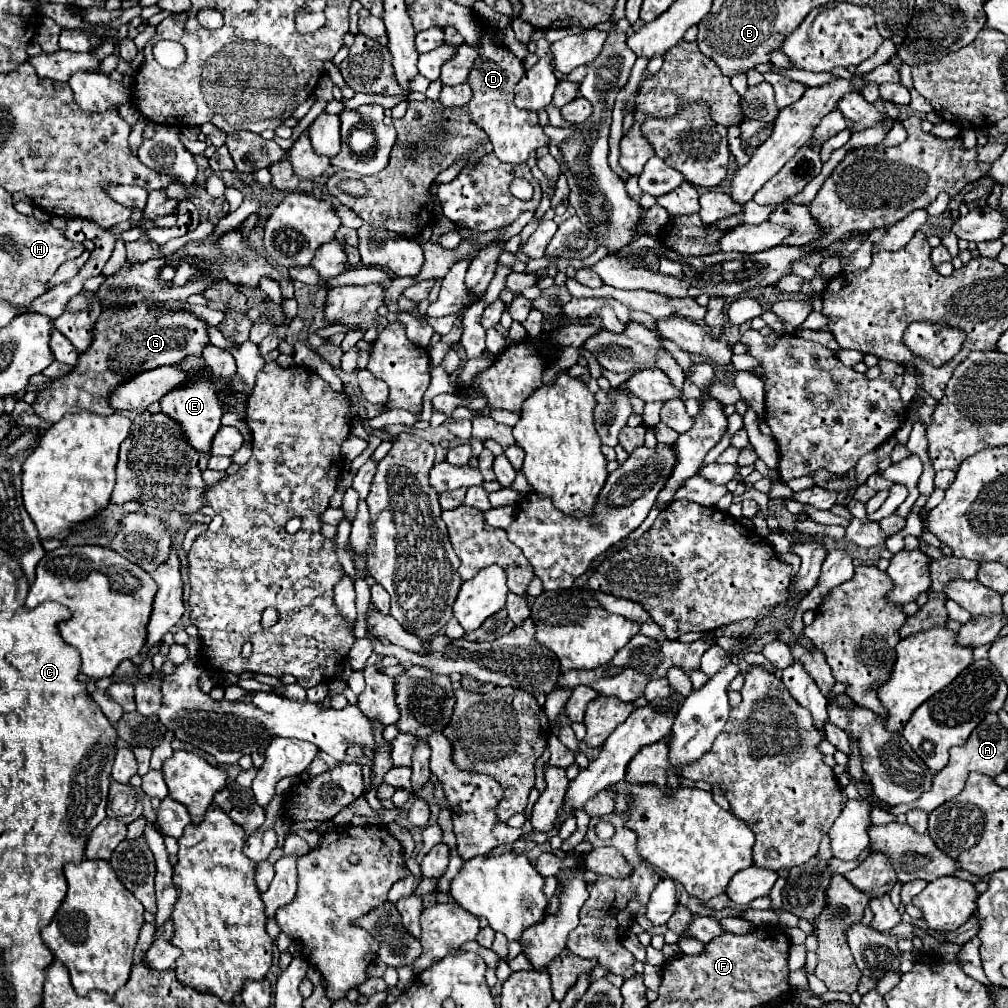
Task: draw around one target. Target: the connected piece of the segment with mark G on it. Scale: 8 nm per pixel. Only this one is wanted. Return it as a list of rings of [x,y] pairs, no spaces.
[[[157,301],[137,303],[137,307],[131,307],[129,311],[103,311],[95,323],[93,347],[85,351],[85,355],[79,355],[73,371],[59,379],[51,379],[47,389],[37,391],[37,397],[31,403],[33,413],[47,423],[57,423],[65,413],[79,411],[109,415],[113,409],[105,403],[105,395],[109,395],[121,379],[129,379],[129,375],[151,367],[175,365],[185,359],[185,355],[201,355],[203,347],[209,343],[207,323],[187,311],[165,311],[165,315],[149,319],[145,307],[153,307],[153,303]]]

